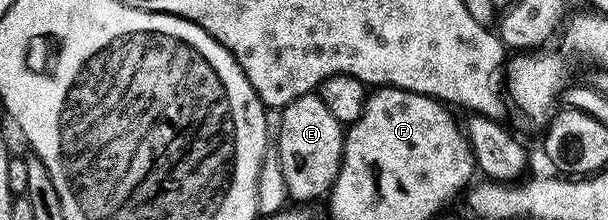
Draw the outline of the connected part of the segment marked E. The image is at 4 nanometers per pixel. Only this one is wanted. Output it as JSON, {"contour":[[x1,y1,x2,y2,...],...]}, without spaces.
{"contour":[[319,94,299,96,282,109,280,137,275,137,274,148,280,151,278,167,284,175,284,190,296,200,316,200,319,196,327,197,332,184,340,173,340,159,344,153,345,129,330,114]]}

